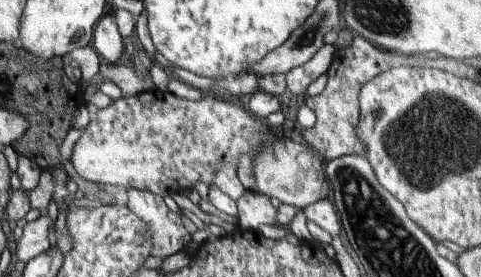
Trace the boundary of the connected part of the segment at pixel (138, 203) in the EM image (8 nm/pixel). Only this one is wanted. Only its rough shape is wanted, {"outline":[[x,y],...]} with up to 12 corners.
{"outline":[[128,189],[127,207],[151,230],[152,256],[192,238],[162,195]]}

